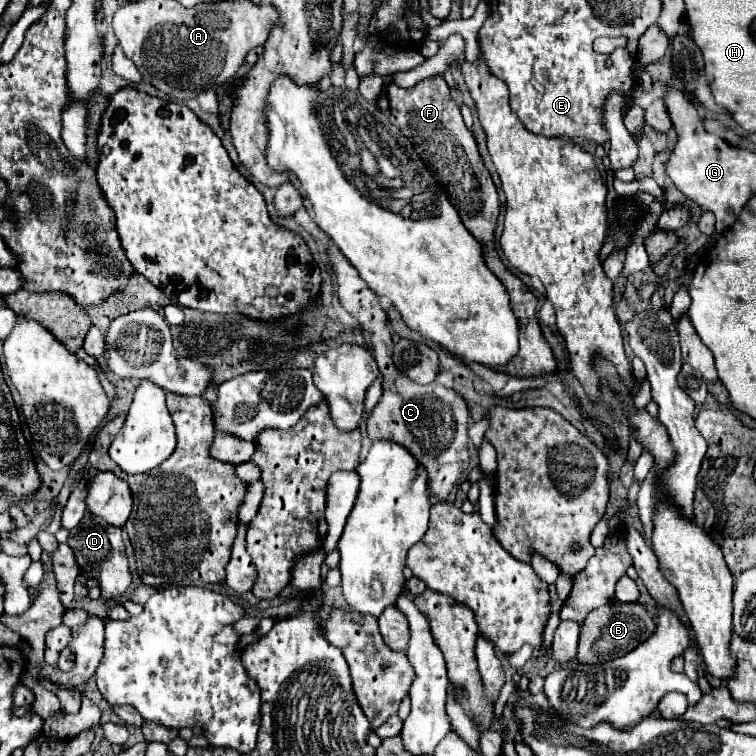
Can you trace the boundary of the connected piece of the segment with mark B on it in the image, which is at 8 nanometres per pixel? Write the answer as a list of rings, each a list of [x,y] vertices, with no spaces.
[[[616,599],[606,603],[606,607],[598,607],[590,611],[586,621],[582,623],[582,633],[580,633],[580,645],[578,645],[578,661],[596,665],[596,663],[606,663],[614,657],[622,657],[640,643],[644,643],[656,627],[656,619],[650,611],[646,611],[644,605],[638,601],[634,603],[618,603]]]

